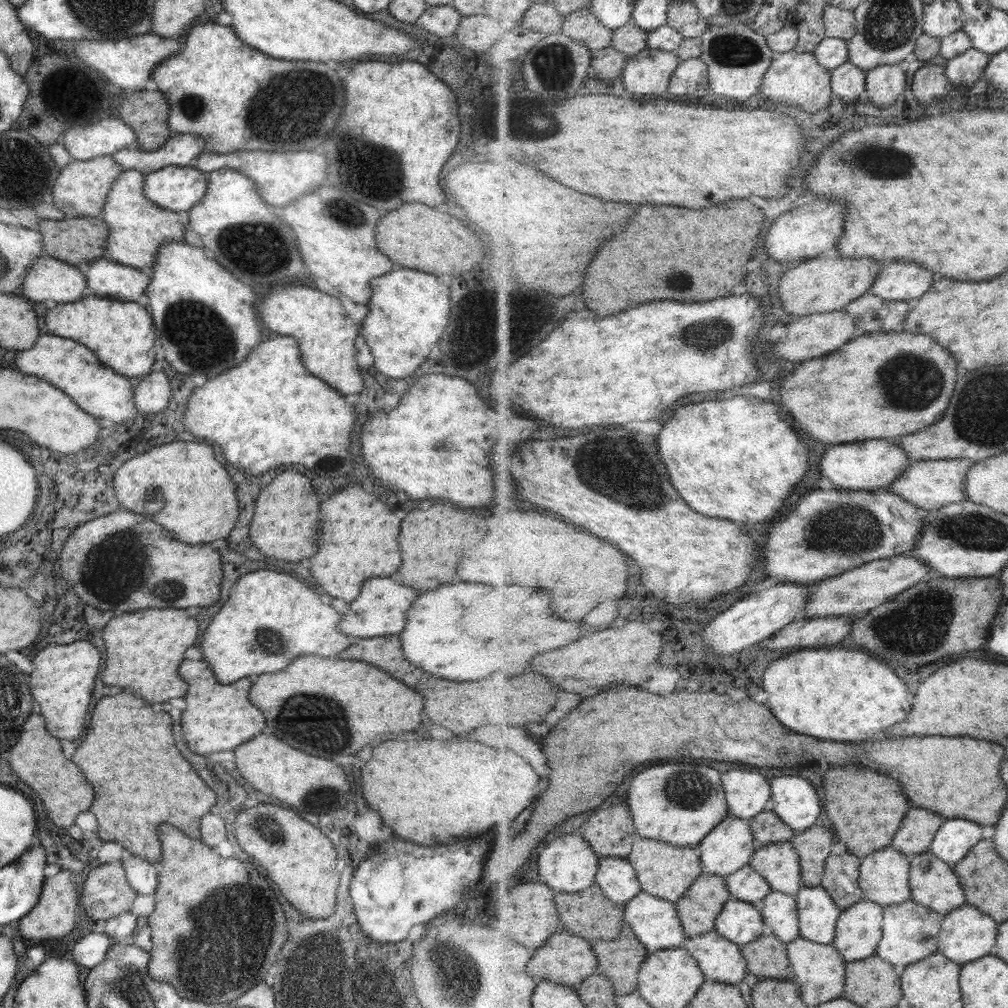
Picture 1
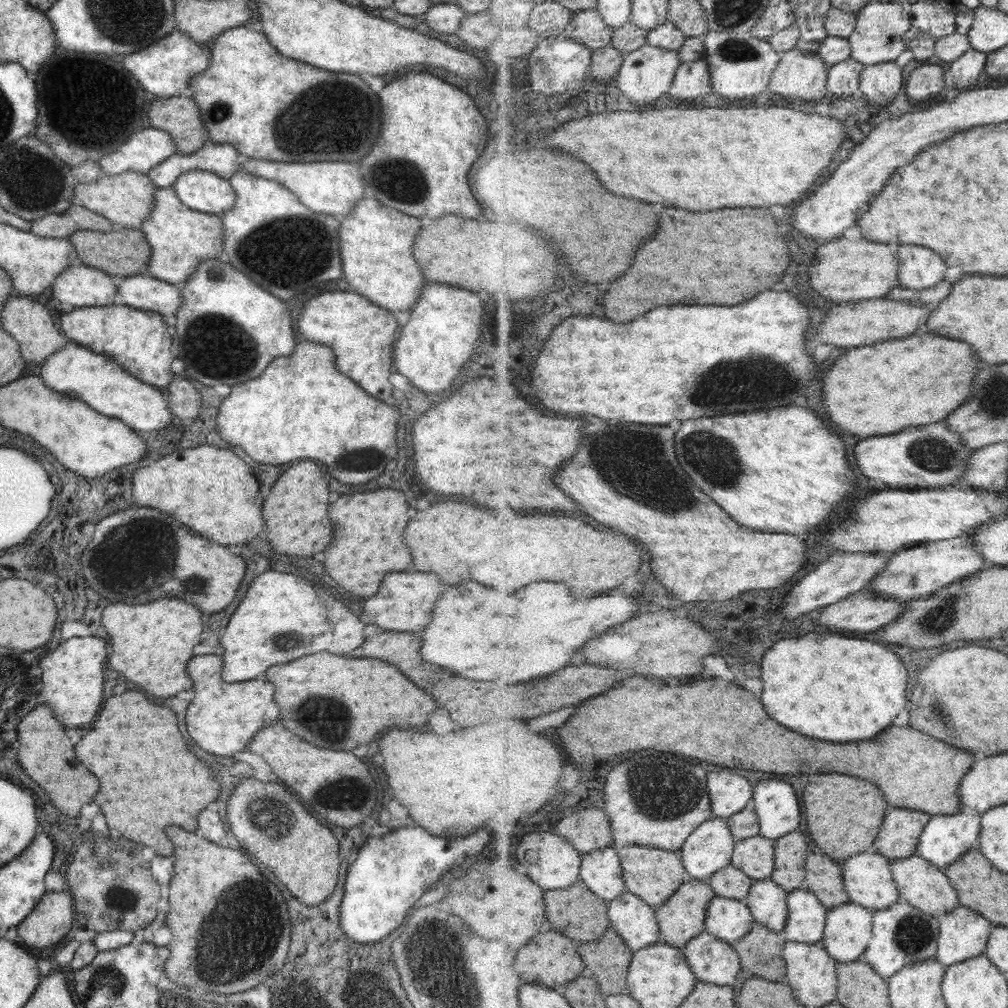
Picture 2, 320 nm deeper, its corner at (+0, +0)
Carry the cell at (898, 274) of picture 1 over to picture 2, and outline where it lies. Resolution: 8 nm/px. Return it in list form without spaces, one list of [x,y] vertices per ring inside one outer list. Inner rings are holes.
[[[901,246],[900,258],[900,284],[909,289],[921,290],[939,284],[949,270],[945,260],[925,248],[925,246]]]

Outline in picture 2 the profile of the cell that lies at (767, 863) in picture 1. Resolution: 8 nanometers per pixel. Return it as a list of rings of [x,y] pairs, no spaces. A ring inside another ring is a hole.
[[[759,835],[736,841],[732,865],[755,881],[771,878],[776,865],[776,839]]]

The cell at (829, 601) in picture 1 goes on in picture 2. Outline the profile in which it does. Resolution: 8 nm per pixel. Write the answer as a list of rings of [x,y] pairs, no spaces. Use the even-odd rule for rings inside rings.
[[[975,535],[957,537],[948,541],[931,541],[894,553],[884,572],[872,582],[869,588],[885,595],[888,599],[907,603],[927,598],[946,586],[974,576],[986,566],[984,556],[976,549]]]

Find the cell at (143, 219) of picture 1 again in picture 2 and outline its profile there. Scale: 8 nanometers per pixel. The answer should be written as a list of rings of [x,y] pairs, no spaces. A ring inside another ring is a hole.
[[[170,186],[156,188],[152,209],[139,229],[145,234],[151,249],[146,274],[161,282],[183,287],[204,260],[221,259],[223,256],[220,217],[189,210],[179,202]]]

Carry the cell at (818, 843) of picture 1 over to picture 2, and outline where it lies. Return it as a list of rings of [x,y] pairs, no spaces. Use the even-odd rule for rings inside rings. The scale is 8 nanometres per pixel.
[[[799,829],[776,839],[776,865],[771,878],[788,892],[807,888],[807,854],[811,854],[809,842]]]

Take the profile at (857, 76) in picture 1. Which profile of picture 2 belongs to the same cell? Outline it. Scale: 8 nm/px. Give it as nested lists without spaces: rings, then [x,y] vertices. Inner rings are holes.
[[[853,58],[830,66],[828,90],[845,98],[860,93],[861,73],[865,67],[866,65]]]

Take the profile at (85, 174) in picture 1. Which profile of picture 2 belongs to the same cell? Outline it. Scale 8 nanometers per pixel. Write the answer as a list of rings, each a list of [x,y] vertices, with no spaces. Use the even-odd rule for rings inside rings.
[[[127,171],[117,176],[102,175],[93,183],[75,184],[72,204],[81,205],[112,223],[120,223],[126,229],[139,229],[152,209],[155,191],[156,188],[153,182],[149,182],[147,175]]]

